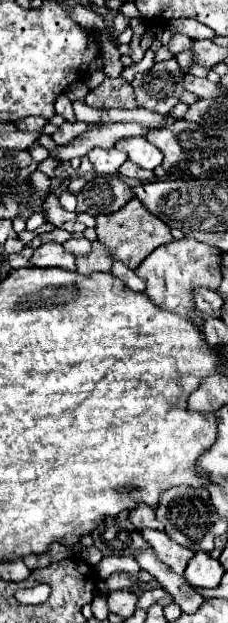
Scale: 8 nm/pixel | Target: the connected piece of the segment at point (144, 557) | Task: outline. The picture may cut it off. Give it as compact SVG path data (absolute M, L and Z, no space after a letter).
M146 547L146 551L138 553L134 557L140 567L144 571L148 571L164 591L168 591L174 599L174 603L178 603L180 607L200 607L206 599L182 577L182 575L176 575L174 571L168 571L168 567L164 567L164 563L160 563L154 555L154 551L150 547Z

